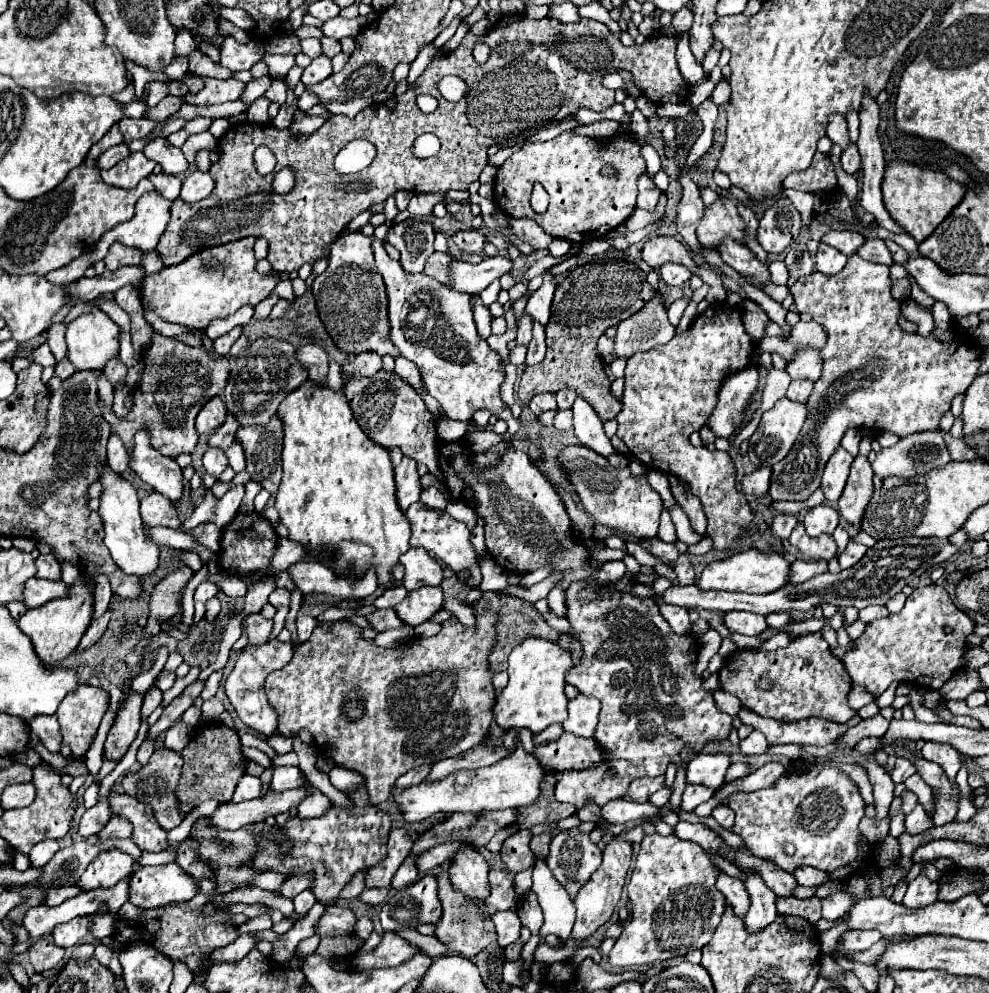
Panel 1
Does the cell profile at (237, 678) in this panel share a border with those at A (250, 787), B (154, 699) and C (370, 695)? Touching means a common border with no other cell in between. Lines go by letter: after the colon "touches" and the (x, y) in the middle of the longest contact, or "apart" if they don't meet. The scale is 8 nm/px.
A: apart
B: apart
C: touches (265, 692)

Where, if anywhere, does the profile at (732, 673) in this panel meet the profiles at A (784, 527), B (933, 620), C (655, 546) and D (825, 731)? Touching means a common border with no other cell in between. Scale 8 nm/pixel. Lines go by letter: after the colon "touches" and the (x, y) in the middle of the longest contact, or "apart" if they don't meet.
A: apart
B: touches (846, 671)
C: apart
D: touches (792, 721)

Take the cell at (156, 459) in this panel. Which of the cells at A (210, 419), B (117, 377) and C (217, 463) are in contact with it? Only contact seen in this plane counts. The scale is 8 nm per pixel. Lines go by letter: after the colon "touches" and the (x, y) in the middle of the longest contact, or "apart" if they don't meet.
A: apart
B: apart
C: apart

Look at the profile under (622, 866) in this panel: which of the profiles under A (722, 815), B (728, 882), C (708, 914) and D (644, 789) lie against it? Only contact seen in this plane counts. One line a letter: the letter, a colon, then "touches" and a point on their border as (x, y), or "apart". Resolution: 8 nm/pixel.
A: apart
B: apart
C: touches (633, 861)
D: apart

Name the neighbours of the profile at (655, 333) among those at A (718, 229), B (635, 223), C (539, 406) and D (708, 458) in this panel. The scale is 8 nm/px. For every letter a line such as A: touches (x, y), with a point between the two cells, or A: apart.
A: apart
B: apart
C: apart
D: touches (652, 347)

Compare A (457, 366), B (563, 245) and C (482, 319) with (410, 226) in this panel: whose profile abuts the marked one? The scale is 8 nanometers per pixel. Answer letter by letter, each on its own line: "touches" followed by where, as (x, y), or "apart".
A: touches (408, 271)
B: apart
C: apart

